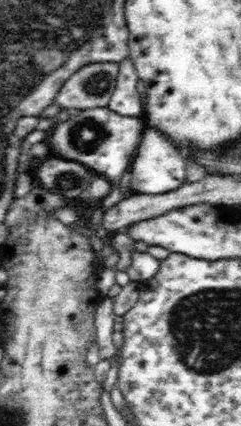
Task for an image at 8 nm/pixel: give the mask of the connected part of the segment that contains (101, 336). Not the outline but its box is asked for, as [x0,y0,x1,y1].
[95,297,116,360]

